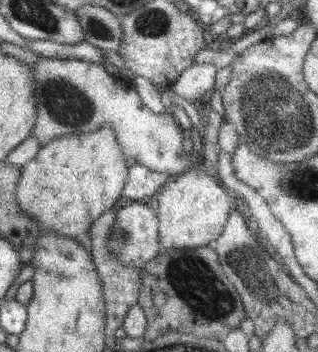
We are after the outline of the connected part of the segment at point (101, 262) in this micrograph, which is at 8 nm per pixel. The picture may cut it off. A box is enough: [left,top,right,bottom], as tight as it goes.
[87,207,140,335]

